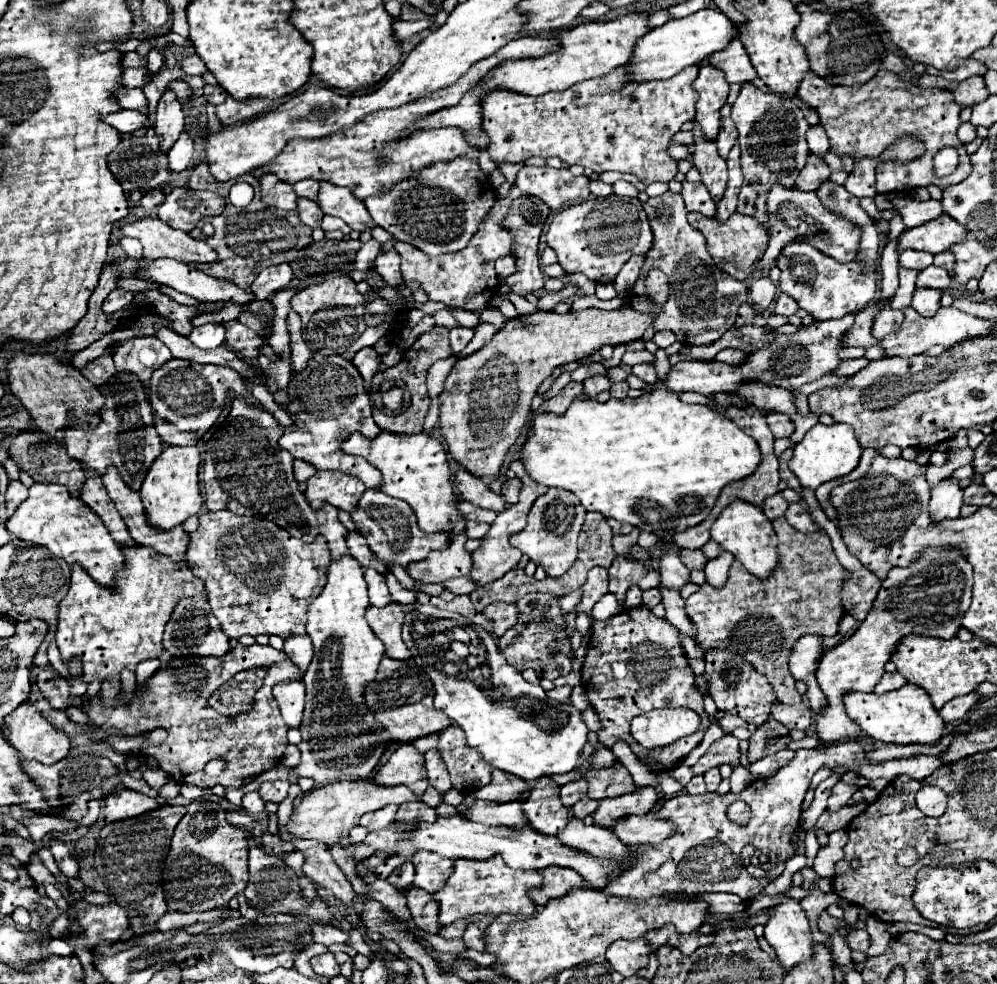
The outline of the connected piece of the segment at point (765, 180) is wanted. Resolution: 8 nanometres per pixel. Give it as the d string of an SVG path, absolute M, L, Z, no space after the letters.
M750 82L742 86L740 96L732 104L732 120L740 134L738 144L742 150L744 172L744 184L738 196L738 212L756 218L766 230L770 230L766 196L776 184L784 188L796 186L796 176L806 166L806 158L810 156L806 144L806 130L810 126L804 120L804 114L796 100L790 100L774 92L762 92Z

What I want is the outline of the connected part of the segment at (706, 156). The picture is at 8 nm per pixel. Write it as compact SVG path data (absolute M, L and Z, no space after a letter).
M694 122L692 132L696 134L696 144L694 144L694 152L692 152L692 166L698 168L698 172L702 176L702 184L712 194L714 202L720 202L722 196L724 196L726 180L728 180L726 160L720 158L714 142L702 140L702 132L700 132L696 122Z

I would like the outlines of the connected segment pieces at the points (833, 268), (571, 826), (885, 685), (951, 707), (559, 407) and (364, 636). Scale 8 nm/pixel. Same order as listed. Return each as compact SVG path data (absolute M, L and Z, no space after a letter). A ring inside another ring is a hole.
M826 182L824 186L820 186L820 190L816 190L816 194L828 210L832 210L844 218L850 218L864 232L864 240L860 244L862 246L860 262L840 264L840 262L832 260L830 256L820 254L820 250L816 250L808 244L792 242L790 256L780 256L776 266L782 270L782 276L780 276L780 290L782 292L792 296L800 304L800 308L810 312L816 320L832 320L832 318L842 318L850 312L860 312L862 308L866 308L874 300L876 278L878 278L876 260L878 260L880 242L878 242L876 224L862 210L860 200L856 196L852 196L844 186L836 186L832 182Z
M576 816L568 822L568 826L558 834L560 842L564 842L570 848L576 848L580 852L592 854L592 856L612 856L620 860L624 856L626 844L618 840L618 836L608 828L598 828L596 824L588 826Z
M894 672L894 674L884 674L874 692L876 692L876 694L886 694L886 692L892 692L892 690L902 688L904 684L908 684L908 682L906 682L906 678L904 678L902 674L898 674L898 672Z
M972 692L972 694L966 694L966 696L960 696L960 698L954 698L950 700L942 710L940 710L940 716L946 720L946 722L954 722L954 720L962 720L966 716L966 712L970 712L970 708L980 700L980 694Z
M570 382L566 388L562 388L562 392L560 392L556 398L546 400L538 410L540 410L540 414L544 414L544 412L564 414L564 412L568 410L570 402L572 402L576 396L580 396L580 392L582 392L582 384L580 384L580 382Z
M344 556L332 562L328 568L328 584L324 592L310 604L308 612L308 636L314 642L314 658L304 674L306 684L306 708L300 724L302 762L332 762L336 756L344 756L346 744L322 742L346 736L356 736L354 726L360 726L360 734L384 730L374 718L372 710L364 704L364 688L374 682L378 664L384 656L384 644L368 626L364 612L370 606L366 594L364 568L352 556ZM368 714L368 718L364 718Z

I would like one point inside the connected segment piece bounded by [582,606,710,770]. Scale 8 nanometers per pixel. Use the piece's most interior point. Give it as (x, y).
(635, 663)

